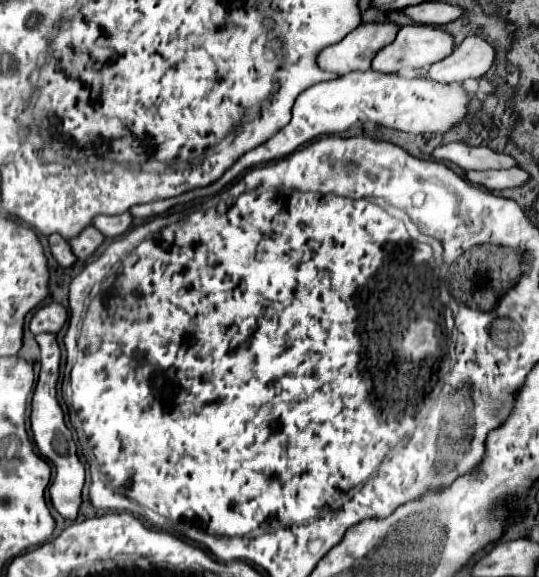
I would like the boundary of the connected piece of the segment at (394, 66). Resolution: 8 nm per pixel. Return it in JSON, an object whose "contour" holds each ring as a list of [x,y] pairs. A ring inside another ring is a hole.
{"contour":[[[405,25],[399,29],[397,37],[393,43],[385,45],[373,59],[371,69],[381,71],[381,73],[399,73],[405,69],[419,69],[419,67],[429,67],[435,61],[441,61],[453,51],[453,37],[437,27],[429,25]]]}

